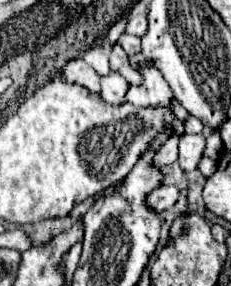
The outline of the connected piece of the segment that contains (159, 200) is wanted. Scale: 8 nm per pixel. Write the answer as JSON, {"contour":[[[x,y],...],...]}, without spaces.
{"contour":[[[160,184],[160,188],[154,188],[146,196],[146,204],[154,212],[160,212],[160,210],[170,208],[176,200],[178,200],[178,190],[174,186],[166,186],[166,184]]]}

